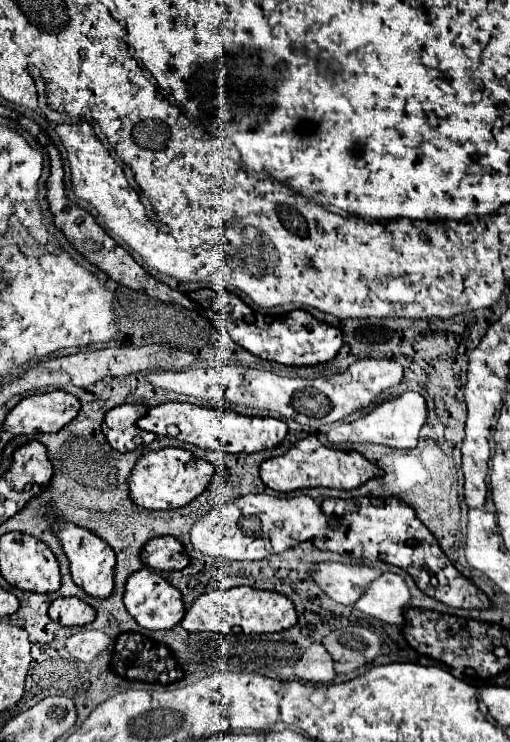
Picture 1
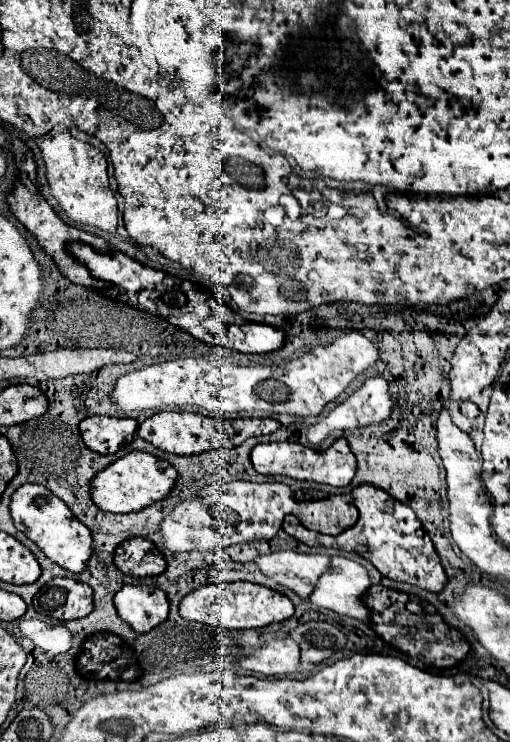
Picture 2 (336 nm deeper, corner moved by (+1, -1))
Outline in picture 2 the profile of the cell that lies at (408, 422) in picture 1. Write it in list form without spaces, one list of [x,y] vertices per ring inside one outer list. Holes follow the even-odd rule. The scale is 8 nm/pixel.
[[[368,378],[364,382],[364,386],[360,390],[356,390],[346,402],[342,402],[340,406],[336,406],[328,418],[320,420],[318,424],[310,426],[308,428],[308,440],[318,446],[326,440],[326,436],[334,430],[348,430],[348,428],[364,428],[368,424],[380,424],[380,422],[386,422],[392,418],[392,412],[396,408],[396,400],[392,398],[390,394],[390,388],[388,388],[388,382],[384,378]]]

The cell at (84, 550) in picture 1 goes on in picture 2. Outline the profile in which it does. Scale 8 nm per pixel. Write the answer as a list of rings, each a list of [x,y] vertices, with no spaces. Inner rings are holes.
[[[40,484],[20,486],[12,496],[10,512],[16,528],[22,530],[34,544],[38,544],[52,562],[68,572],[84,572],[88,568],[88,560],[92,556],[92,534],[80,520],[76,520],[76,516],[72,522],[70,508],[48,488]]]

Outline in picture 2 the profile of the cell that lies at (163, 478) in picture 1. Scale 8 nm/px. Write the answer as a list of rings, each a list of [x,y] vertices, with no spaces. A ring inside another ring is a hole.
[[[130,452],[120,460],[116,460],[114,464],[110,464],[108,468],[104,468],[100,474],[96,474],[96,478],[92,480],[92,500],[102,510],[108,510],[114,514],[138,512],[162,500],[164,496],[168,496],[176,480],[178,480],[178,472],[176,468],[172,468],[170,462],[156,458],[154,454],[148,454],[148,452]]]

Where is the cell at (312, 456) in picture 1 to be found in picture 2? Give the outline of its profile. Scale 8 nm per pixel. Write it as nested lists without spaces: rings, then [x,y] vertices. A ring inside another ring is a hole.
[[[346,438],[336,440],[328,450],[314,450],[294,442],[274,442],[258,444],[252,454],[252,464],[256,472],[266,476],[290,476],[296,480],[312,480],[330,486],[348,486],[356,474],[356,458],[346,442]]]

